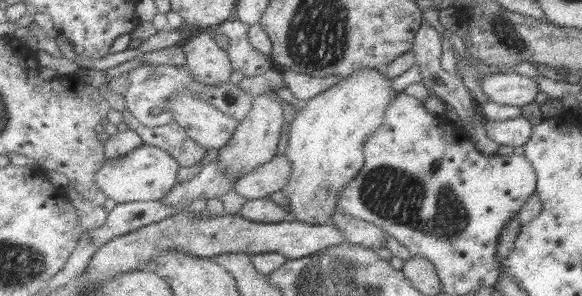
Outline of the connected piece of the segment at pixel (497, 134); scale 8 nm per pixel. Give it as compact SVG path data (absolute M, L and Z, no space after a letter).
M517 117L504 121L485 120L484 129L487 137L500 146L522 149L533 136L532 121L526 117Z

